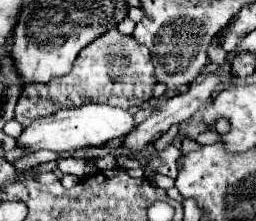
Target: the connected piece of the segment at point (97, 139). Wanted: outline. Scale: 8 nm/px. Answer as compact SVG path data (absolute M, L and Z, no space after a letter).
M86 104L80 108L64 108L58 110L56 114L38 118L34 124L22 130L22 134L16 138L16 144L18 148L24 148L28 152L36 152L42 148L64 152L64 150L78 150L86 146L104 146L112 138L124 136L130 130L134 130L134 118L128 110L106 106L106 104Z

